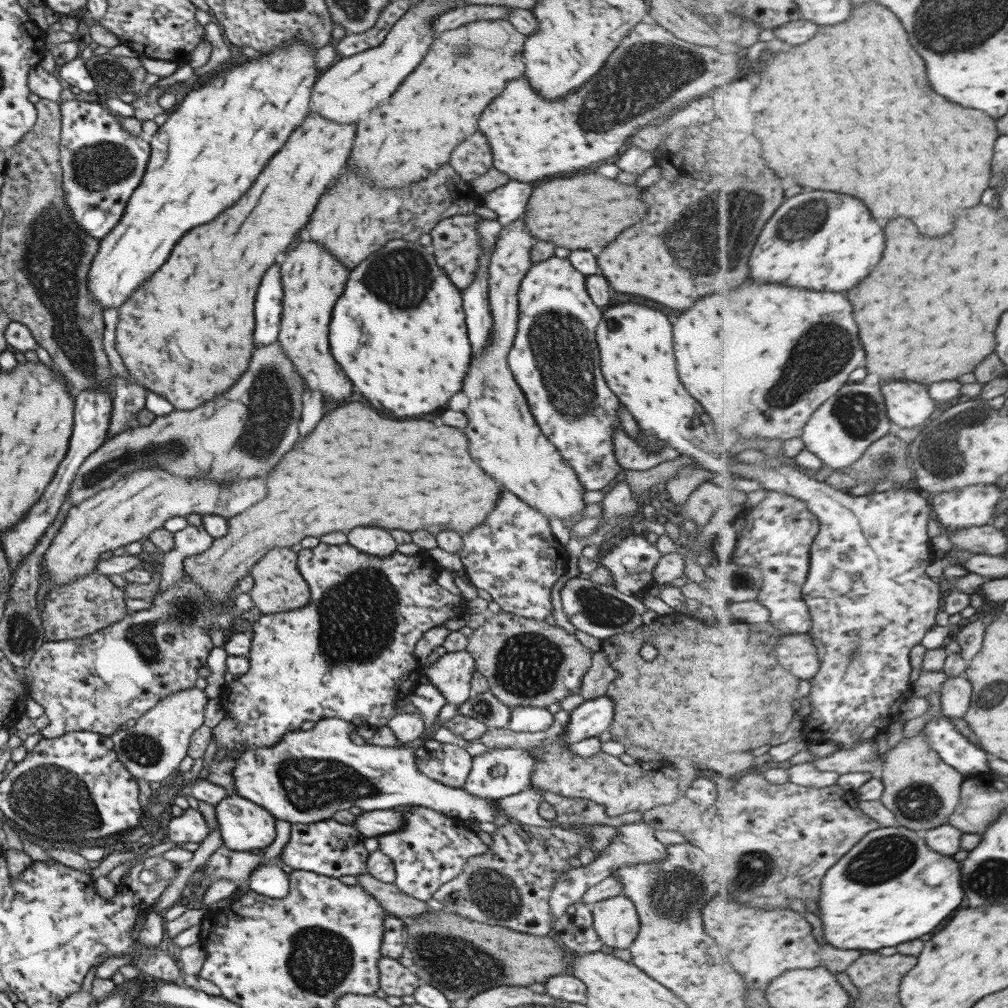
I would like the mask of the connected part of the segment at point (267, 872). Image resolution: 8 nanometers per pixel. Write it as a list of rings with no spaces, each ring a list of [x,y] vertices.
[[[278,863],[257,866],[249,874],[248,882],[254,892],[270,898],[284,898],[289,893],[289,874]]]

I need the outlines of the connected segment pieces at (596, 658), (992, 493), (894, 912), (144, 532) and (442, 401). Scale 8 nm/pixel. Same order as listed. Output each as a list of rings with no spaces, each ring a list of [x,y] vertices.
[[[601,650],[594,652],[591,667],[583,676],[580,694],[585,700],[606,695],[607,688],[617,675],[606,655]]]
[[[996,484],[968,486],[964,490],[931,495],[932,506],[945,531],[968,530],[974,526],[990,525],[1004,491]]]
[[[896,826],[868,834],[828,871],[819,906],[830,944],[846,950],[880,950],[936,932],[964,900],[962,862],[936,852],[923,833]]]
[[[162,468],[130,472],[114,486],[98,492],[68,511],[58,535],[50,543],[41,562],[52,576],[50,591],[96,572],[95,564],[102,552],[114,551],[126,544],[147,539],[174,516],[185,518],[188,514],[214,514],[228,520],[258,504],[264,494],[266,486],[260,478],[216,484],[210,480],[179,479]]]
[[[394,239],[386,241],[381,248],[378,248],[374,254],[367,256],[358,266],[355,266],[349,274],[344,292],[340,298],[335,302],[332,318],[329,324],[329,341],[330,350],[336,358],[336,362],[342,366],[342,370],[346,368],[348,378],[352,380],[352,384],[360,390],[360,394],[364,398],[368,398],[368,402],[372,402],[372,406],[376,410],[386,410],[390,414],[394,414],[396,418],[412,418],[412,416],[424,416],[424,414],[432,414],[438,412],[446,406],[446,402],[460,392],[462,388],[462,380],[464,374],[468,370],[470,364],[470,340],[466,334],[467,324],[465,319],[465,312],[463,308],[463,296],[460,290],[445,273],[443,268],[437,265],[435,256],[433,255],[433,246],[423,246],[416,241],[407,241],[404,239]]]

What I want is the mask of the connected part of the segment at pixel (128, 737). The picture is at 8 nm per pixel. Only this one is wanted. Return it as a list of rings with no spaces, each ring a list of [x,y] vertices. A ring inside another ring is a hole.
[[[194,686],[186,690],[169,694],[156,703],[147,713],[144,713],[133,727],[119,730],[110,736],[120,762],[130,771],[134,778],[143,778],[146,782],[162,782],[174,776],[179,771],[180,762],[186,758],[192,734],[204,724],[204,708],[210,698],[209,691],[200,690]]]

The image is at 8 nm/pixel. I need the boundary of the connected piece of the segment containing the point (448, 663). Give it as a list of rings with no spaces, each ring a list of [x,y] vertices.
[[[469,648],[447,652],[436,662],[422,668],[423,681],[430,681],[444,695],[447,703],[459,707],[472,695],[471,678],[476,671]]]

